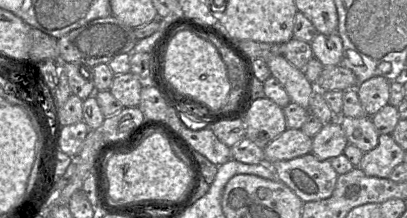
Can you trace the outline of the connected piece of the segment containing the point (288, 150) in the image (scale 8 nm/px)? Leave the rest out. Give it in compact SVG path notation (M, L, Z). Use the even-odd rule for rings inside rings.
M287 128L264 149L264 163L273 165L311 153L312 138L301 129Z

